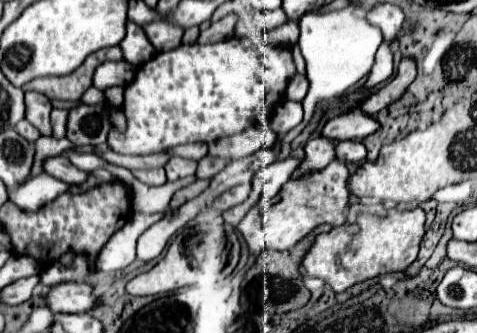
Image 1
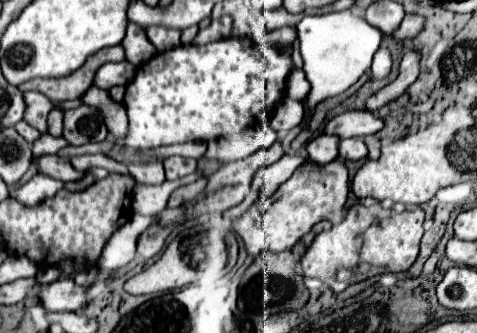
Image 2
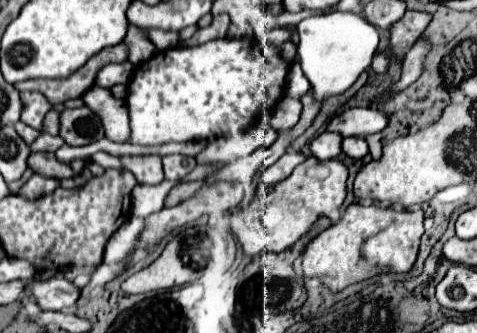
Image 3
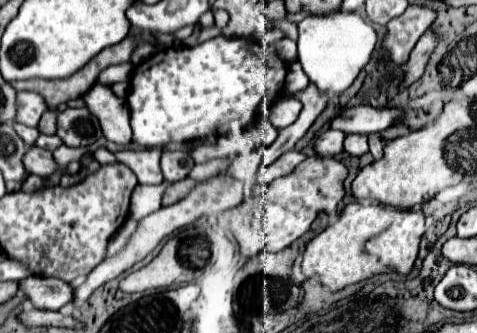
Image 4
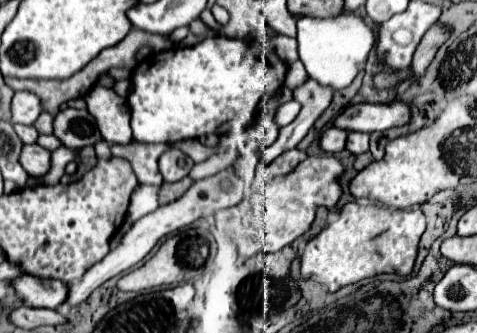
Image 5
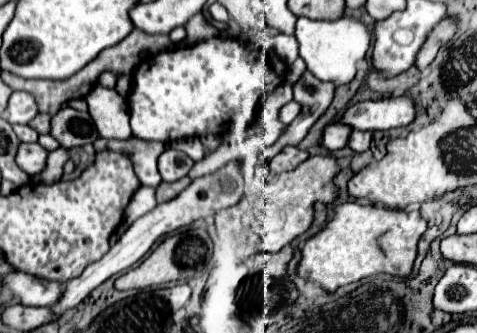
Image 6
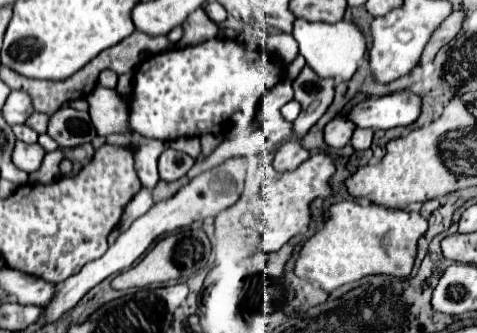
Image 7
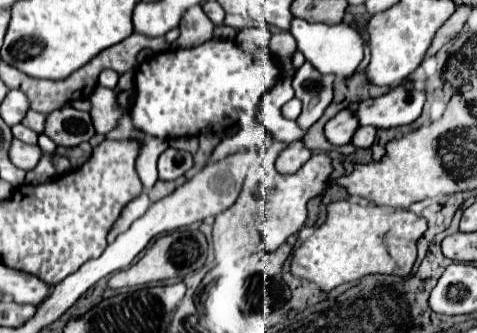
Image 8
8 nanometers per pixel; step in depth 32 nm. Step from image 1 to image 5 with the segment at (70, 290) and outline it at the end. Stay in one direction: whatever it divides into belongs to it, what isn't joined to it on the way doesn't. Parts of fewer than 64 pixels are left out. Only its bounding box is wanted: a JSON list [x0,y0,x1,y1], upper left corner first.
[10,274,68,308]

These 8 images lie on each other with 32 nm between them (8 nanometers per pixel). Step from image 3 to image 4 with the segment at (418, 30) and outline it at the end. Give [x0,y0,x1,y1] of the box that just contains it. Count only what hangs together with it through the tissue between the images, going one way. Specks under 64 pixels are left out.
[382,4,438,66]

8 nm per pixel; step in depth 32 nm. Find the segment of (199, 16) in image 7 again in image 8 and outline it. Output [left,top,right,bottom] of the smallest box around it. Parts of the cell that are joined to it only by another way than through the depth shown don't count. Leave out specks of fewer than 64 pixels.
[172,6,214,48]

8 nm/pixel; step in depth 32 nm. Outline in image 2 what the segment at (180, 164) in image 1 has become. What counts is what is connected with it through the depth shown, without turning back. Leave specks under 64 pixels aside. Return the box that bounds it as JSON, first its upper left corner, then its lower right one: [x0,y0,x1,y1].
[164,156,196,180]

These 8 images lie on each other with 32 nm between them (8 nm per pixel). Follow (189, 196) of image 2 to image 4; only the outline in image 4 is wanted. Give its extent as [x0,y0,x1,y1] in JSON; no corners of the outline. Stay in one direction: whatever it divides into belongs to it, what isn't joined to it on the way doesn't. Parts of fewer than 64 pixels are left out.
[162,178,196,206]

